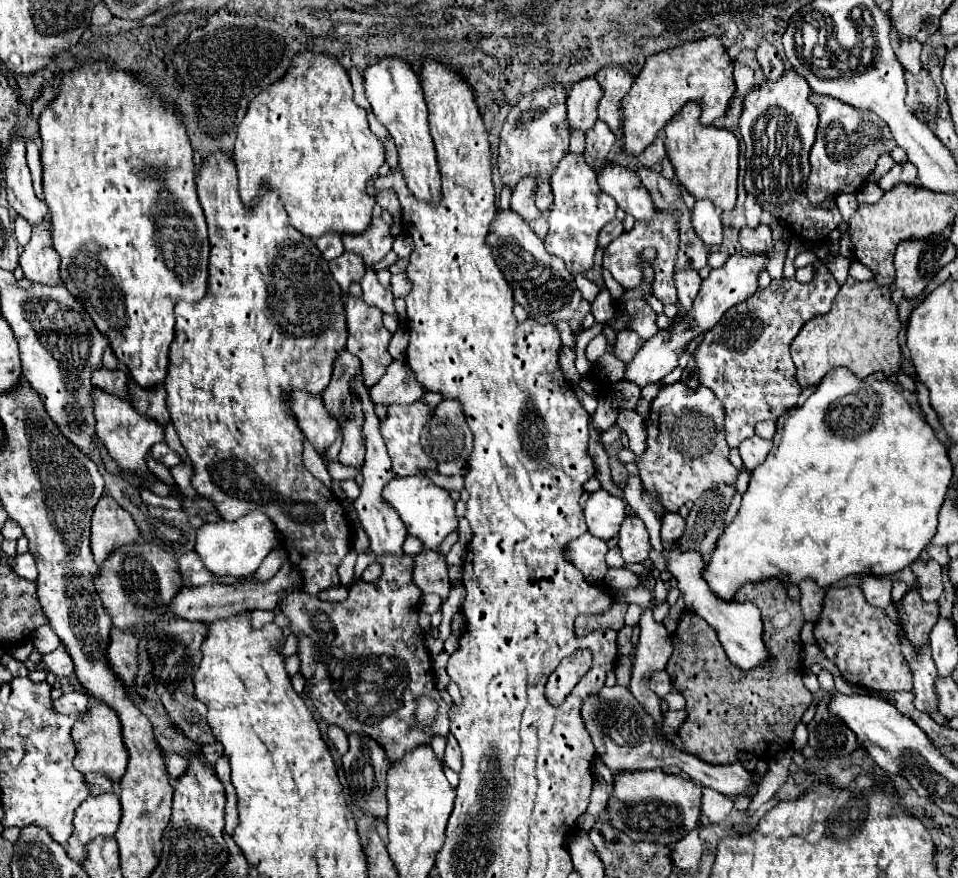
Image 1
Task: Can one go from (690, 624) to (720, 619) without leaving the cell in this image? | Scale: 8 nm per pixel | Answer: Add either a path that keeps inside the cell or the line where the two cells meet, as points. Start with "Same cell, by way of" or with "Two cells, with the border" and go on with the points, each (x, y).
Two cells, with the border (686, 610), (696, 613), (713, 629), (717, 630), (720, 644), (723, 646), (729, 661), (735, 667), (739, 667), (742, 670)

